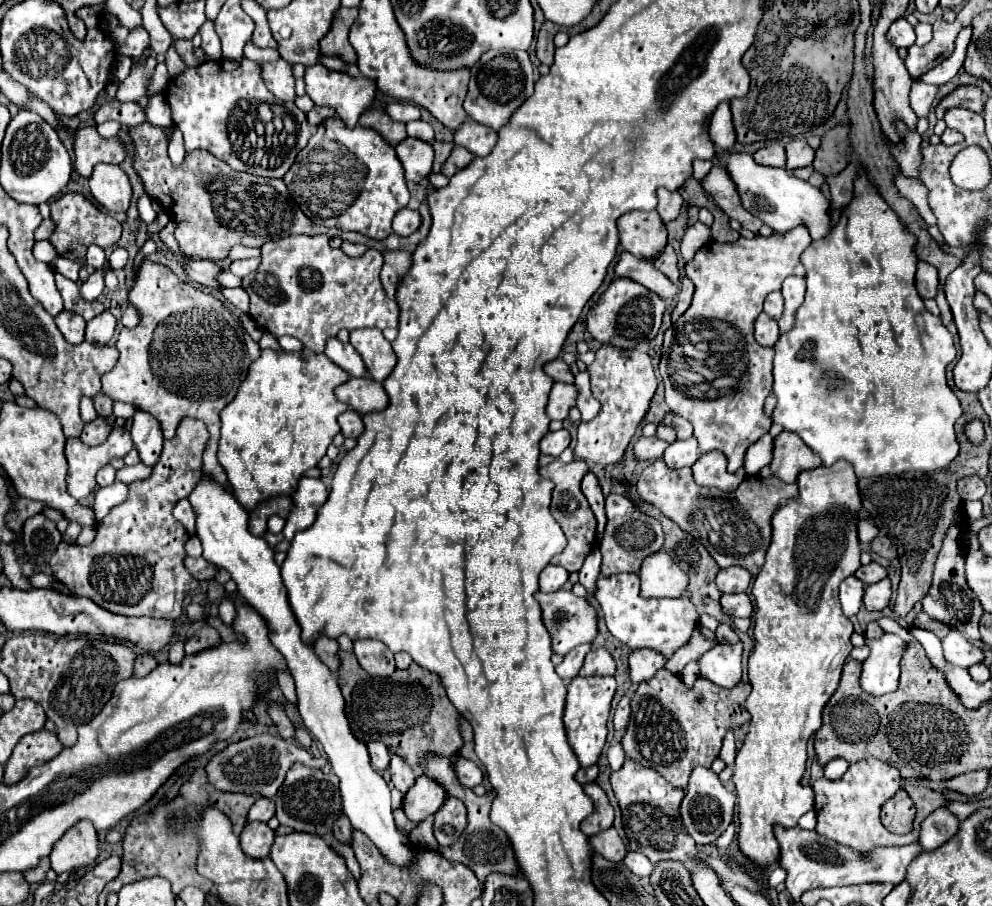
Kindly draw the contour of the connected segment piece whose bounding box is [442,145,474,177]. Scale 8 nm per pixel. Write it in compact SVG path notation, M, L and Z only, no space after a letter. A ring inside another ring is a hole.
M456 145L456 147L452 149L452 153L450 153L448 161L444 163L442 173L444 173L446 177L452 177L456 171L464 169L466 165L470 165L470 161L472 161L472 159L474 159L474 155L472 155L468 149L464 149L464 147Z

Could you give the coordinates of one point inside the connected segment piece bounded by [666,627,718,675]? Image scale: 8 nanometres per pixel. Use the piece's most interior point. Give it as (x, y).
(703, 639)

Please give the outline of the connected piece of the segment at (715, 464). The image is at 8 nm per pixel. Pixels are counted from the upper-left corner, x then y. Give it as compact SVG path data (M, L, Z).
M710 451L698 457L698 461L692 465L694 481L704 487L716 487L722 491L734 491L748 473L744 467L740 467L736 473L726 471L726 457L720 451Z

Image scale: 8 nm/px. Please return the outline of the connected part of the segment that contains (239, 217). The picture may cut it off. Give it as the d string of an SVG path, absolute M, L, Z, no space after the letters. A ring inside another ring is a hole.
M150 123L130 127L130 137L134 139L134 145L136 145L134 167L142 177L146 191L152 199L156 199L164 207L164 211L170 217L174 217L176 221L174 237L180 243L180 249L190 257L218 261L218 259L226 259L228 251L234 245L262 247L268 239L280 239L280 237L298 235L298 233L304 233L304 235L326 233L328 237L340 237L342 241L364 243L366 247L378 249L382 253L398 251L398 249L414 253L416 247L426 239L430 231L430 211L428 211L426 199L418 209L422 215L422 225L418 231L414 231L408 237L388 235L388 239L374 241L374 239L364 239L364 235L346 233L340 229L316 227L296 207L282 179L268 179L268 177L234 171L232 167L228 167L228 163L216 159L204 149L186 153L184 163L180 167L174 167L166 153L166 147L168 147L166 133Z

